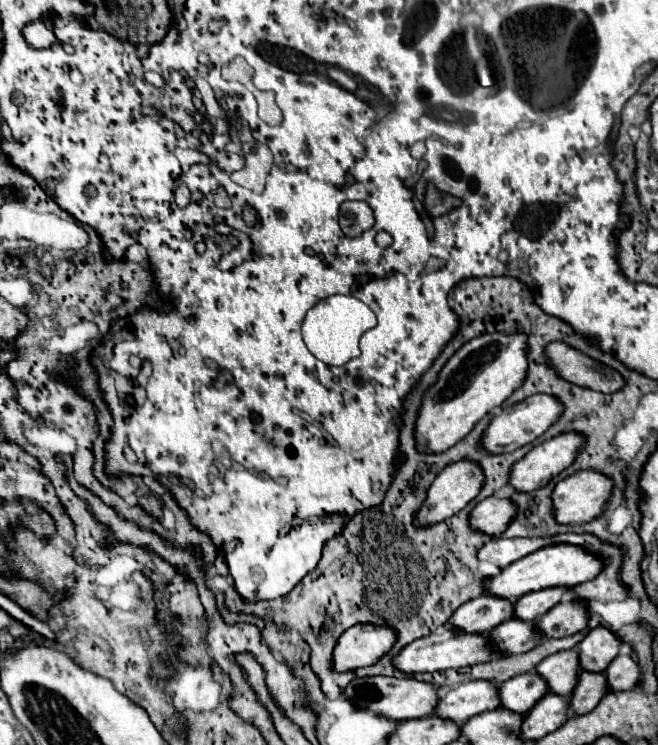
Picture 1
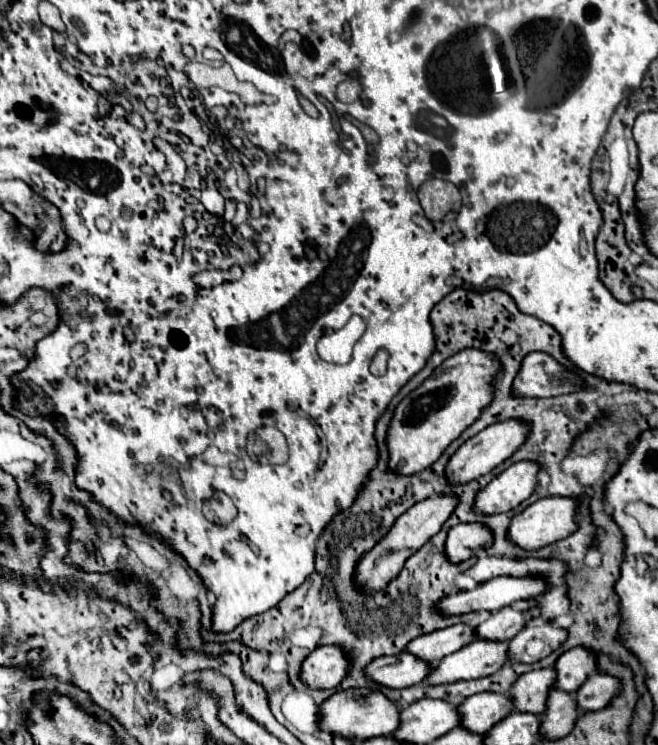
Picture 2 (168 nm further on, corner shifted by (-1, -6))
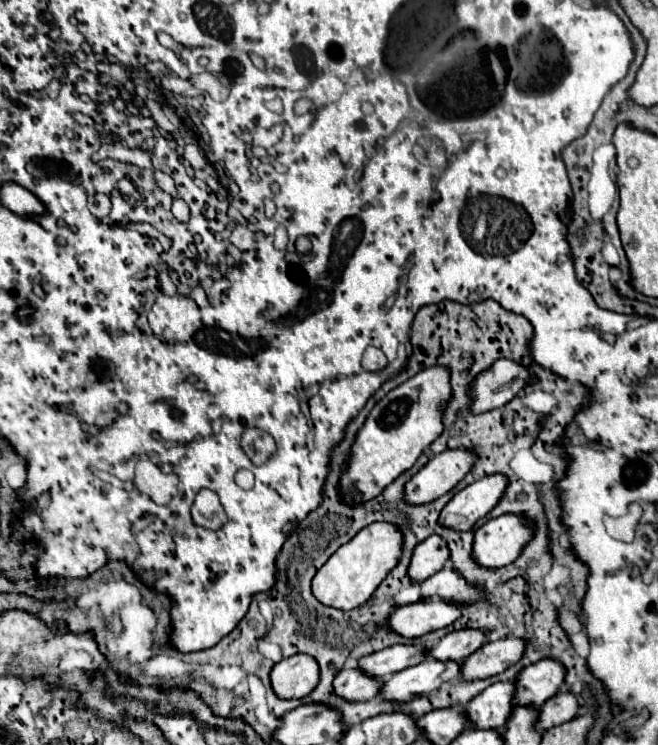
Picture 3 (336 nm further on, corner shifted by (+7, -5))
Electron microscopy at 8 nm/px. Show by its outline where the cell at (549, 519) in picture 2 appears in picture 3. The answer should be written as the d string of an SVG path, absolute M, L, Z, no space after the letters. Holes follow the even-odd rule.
M497 517L487 521L475 531L473 539L473 561L485 569L499 569L513 563L521 545L529 541L529 525L525 521L517 521L517 517Z

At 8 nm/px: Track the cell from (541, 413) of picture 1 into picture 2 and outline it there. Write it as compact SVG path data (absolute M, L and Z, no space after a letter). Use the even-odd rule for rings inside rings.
M511 418L505 422L497 422L493 426L487 426L485 430L481 430L477 436L469 438L449 460L447 468L445 468L445 476L451 484L463 484L463 482L471 482L479 476L489 474L495 466L499 466L503 460L511 458L529 438L531 434L531 426L523 420Z

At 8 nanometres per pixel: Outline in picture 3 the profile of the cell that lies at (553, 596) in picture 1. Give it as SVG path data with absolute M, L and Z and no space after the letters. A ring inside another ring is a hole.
M461 629L445 635L439 643L425 651L427 657L437 661L463 661L483 645L485 633L479 629Z

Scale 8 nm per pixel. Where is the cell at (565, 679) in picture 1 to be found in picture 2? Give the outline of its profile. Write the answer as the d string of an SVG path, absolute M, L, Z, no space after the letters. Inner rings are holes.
M555 668L531 670L519 676L509 692L515 702L515 710L543 714L547 706L547 696L555 686L555 682L557 682Z

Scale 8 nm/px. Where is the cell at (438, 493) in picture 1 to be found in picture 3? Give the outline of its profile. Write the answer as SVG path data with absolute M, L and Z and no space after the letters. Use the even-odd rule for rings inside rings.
M371 523L361 529L349 543L341 545L337 553L329 557L329 561L315 573L311 581L311 591L315 599L327 607L335 609L355 609L363 605L371 595L373 589L387 577L389 569L397 565L401 557L401 533L395 525L389 523Z

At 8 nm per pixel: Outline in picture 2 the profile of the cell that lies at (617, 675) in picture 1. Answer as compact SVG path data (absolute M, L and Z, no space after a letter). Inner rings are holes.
M597 672L575 694L583 712L605 708L621 692L621 680L617 676Z

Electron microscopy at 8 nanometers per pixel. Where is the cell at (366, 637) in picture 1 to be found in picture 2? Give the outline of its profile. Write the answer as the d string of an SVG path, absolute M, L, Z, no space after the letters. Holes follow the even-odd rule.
M317 646L301 666L301 680L311 688L337 688L351 670L351 658L341 646Z

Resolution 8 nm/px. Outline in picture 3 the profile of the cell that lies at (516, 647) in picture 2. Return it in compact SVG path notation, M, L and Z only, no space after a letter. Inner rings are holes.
M517 637L487 643L461 661L461 679L475 681L503 673L523 657L523 651L525 643Z

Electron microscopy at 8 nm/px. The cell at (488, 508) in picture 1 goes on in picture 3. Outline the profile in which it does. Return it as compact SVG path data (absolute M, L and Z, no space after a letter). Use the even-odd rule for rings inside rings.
M427 537L413 549L407 575L411 581L421 583L433 573L441 571L447 561L449 561L449 549L445 541L441 541L441 537Z

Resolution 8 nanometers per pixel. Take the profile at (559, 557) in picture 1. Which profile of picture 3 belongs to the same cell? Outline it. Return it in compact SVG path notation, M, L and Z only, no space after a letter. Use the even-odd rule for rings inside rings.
M419 601L419 603L411 603L411 605L393 609L387 619L387 625L389 625L389 631L393 631L405 639L415 639L425 633L451 625L459 615L461 615L461 611L455 603Z

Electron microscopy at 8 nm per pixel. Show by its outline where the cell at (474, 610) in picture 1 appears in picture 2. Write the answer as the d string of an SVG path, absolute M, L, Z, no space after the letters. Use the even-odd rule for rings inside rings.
M453 624L431 634L423 634L409 642L407 650L425 662L439 662L441 658L461 650L477 638L471 624Z

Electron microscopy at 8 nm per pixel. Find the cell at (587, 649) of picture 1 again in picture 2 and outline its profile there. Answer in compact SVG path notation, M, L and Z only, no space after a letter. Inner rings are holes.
M583 646L571 648L565 654L561 654L561 658L555 662L555 670L557 670L555 688L561 688L573 694L585 684L591 672L599 670L597 654Z

